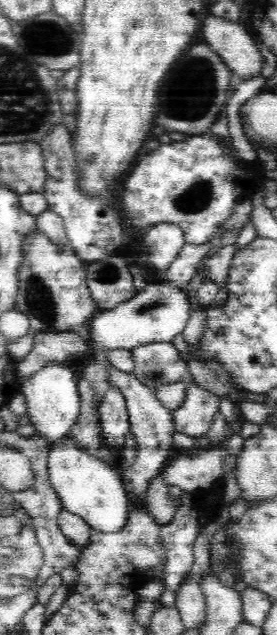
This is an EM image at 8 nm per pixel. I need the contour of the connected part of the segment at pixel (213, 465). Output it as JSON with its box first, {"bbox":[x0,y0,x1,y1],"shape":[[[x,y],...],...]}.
{"bbox":[161,430,245,492],"shape":[[[233,430],[223,443],[211,446],[197,456],[178,456],[170,459],[161,471],[161,480],[172,492],[192,492],[210,488],[223,476],[222,462],[230,454],[242,451],[245,439]]]}

